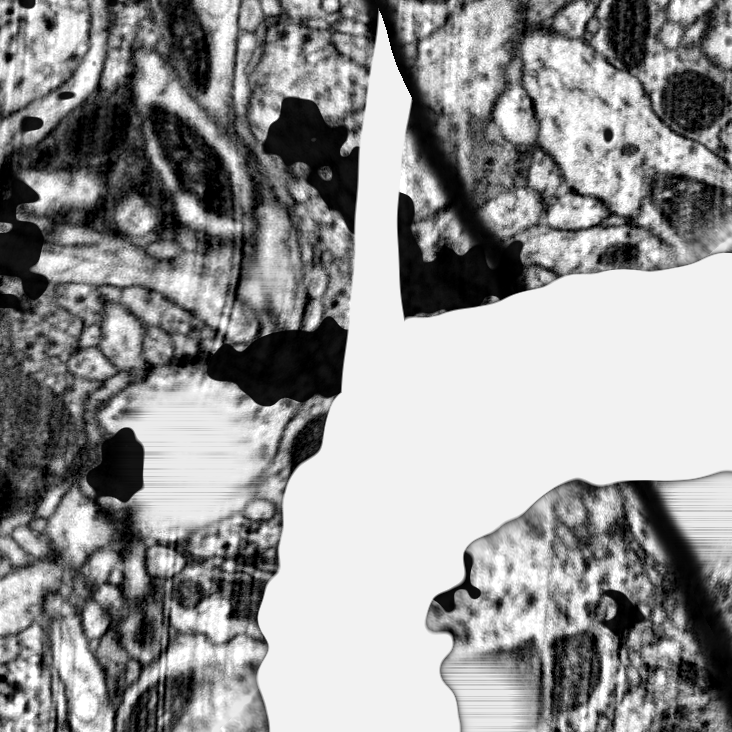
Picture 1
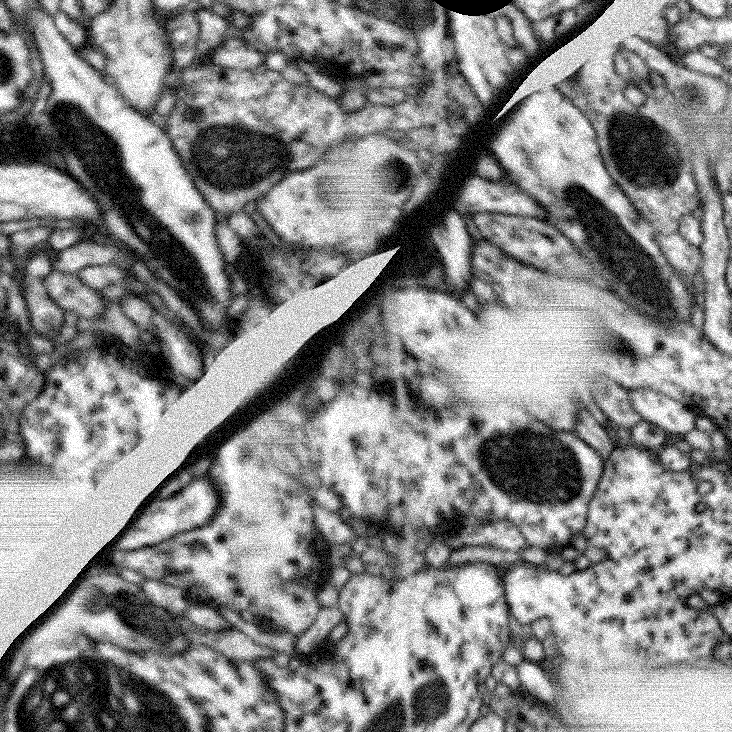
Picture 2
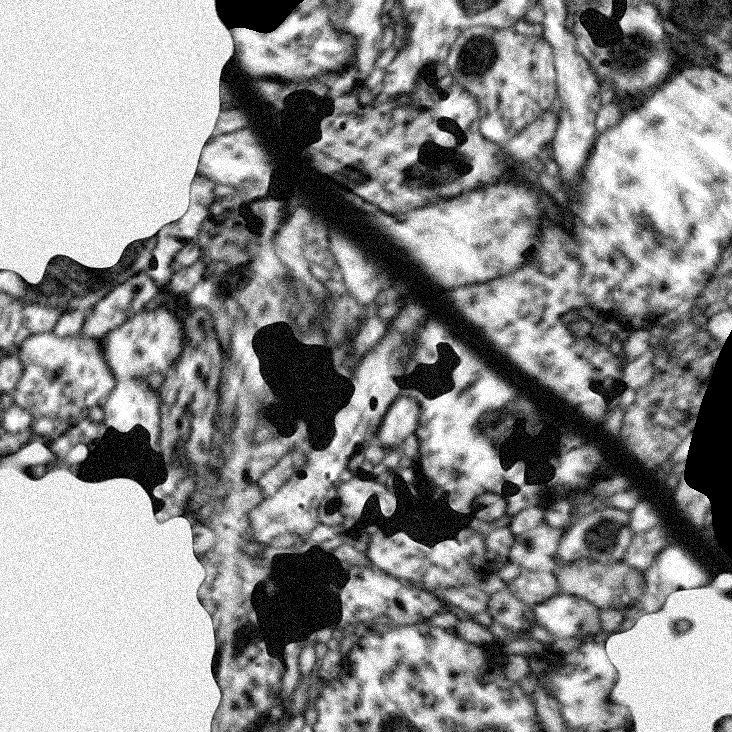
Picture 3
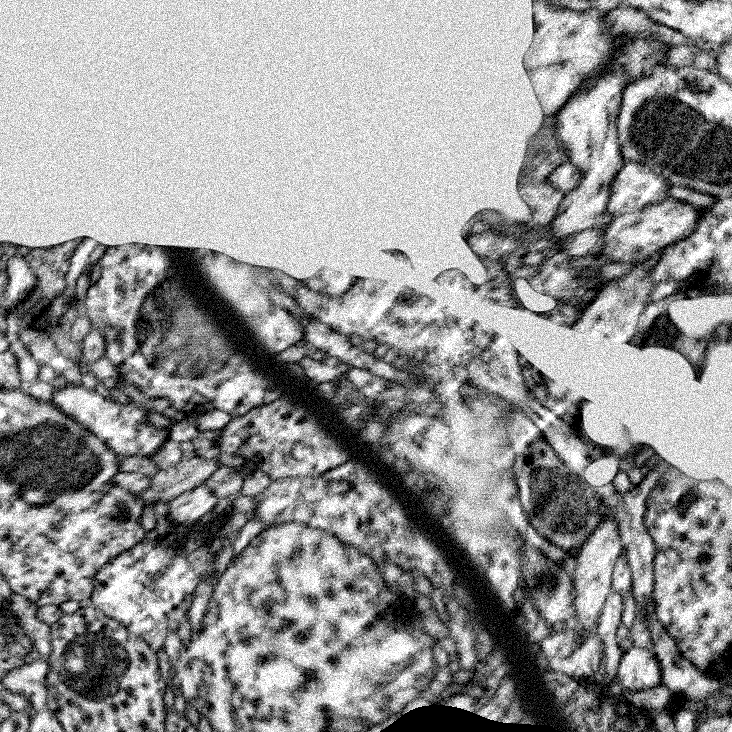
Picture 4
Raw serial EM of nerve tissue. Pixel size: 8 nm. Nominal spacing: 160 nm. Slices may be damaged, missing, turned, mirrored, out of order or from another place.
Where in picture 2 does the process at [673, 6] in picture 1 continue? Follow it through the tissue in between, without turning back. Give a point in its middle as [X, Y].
[696, 29]

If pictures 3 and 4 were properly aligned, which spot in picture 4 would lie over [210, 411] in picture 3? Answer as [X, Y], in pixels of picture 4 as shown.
[480, 338]

